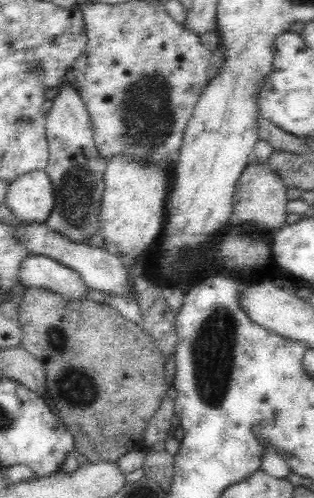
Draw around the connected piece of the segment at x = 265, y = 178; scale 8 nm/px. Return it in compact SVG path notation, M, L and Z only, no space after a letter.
M250 161L249 166L246 166L236 183L233 195L233 214L229 224L258 233L278 229L285 224L287 216L286 192L284 182L268 167L268 163Z

